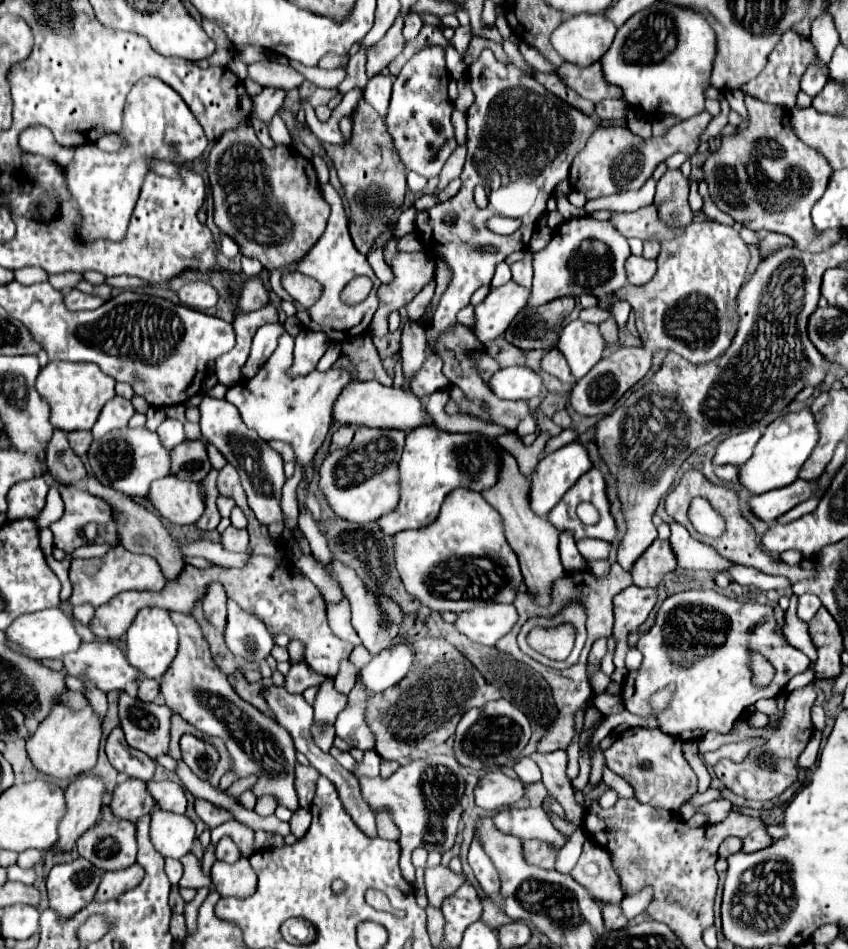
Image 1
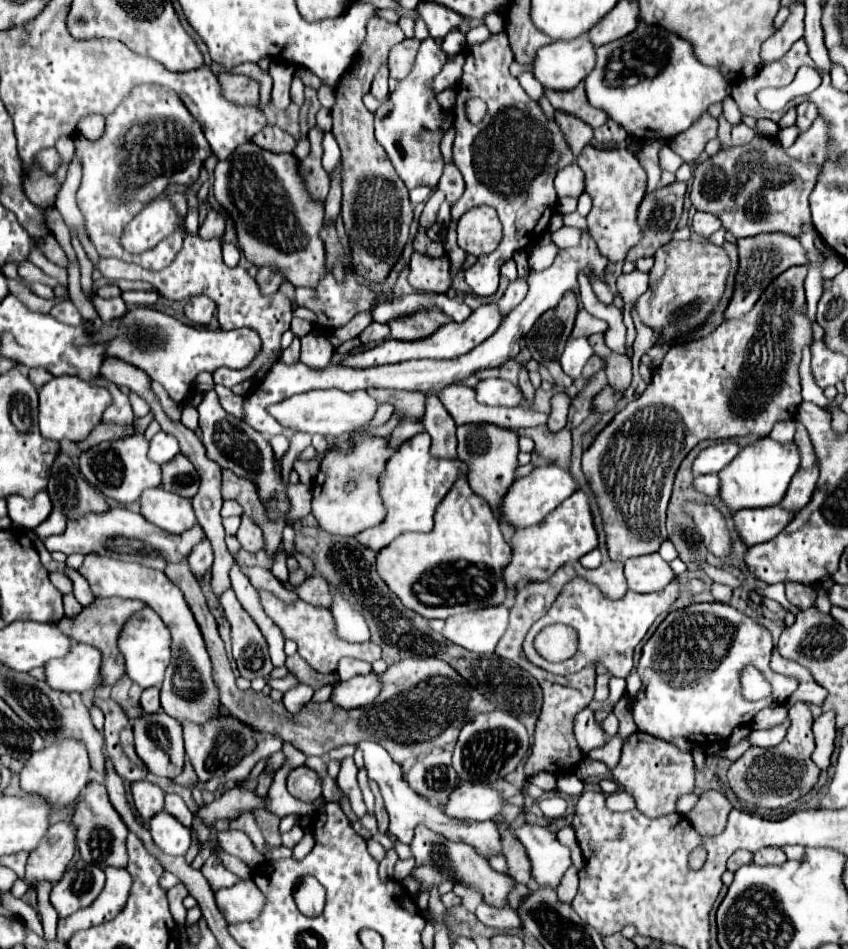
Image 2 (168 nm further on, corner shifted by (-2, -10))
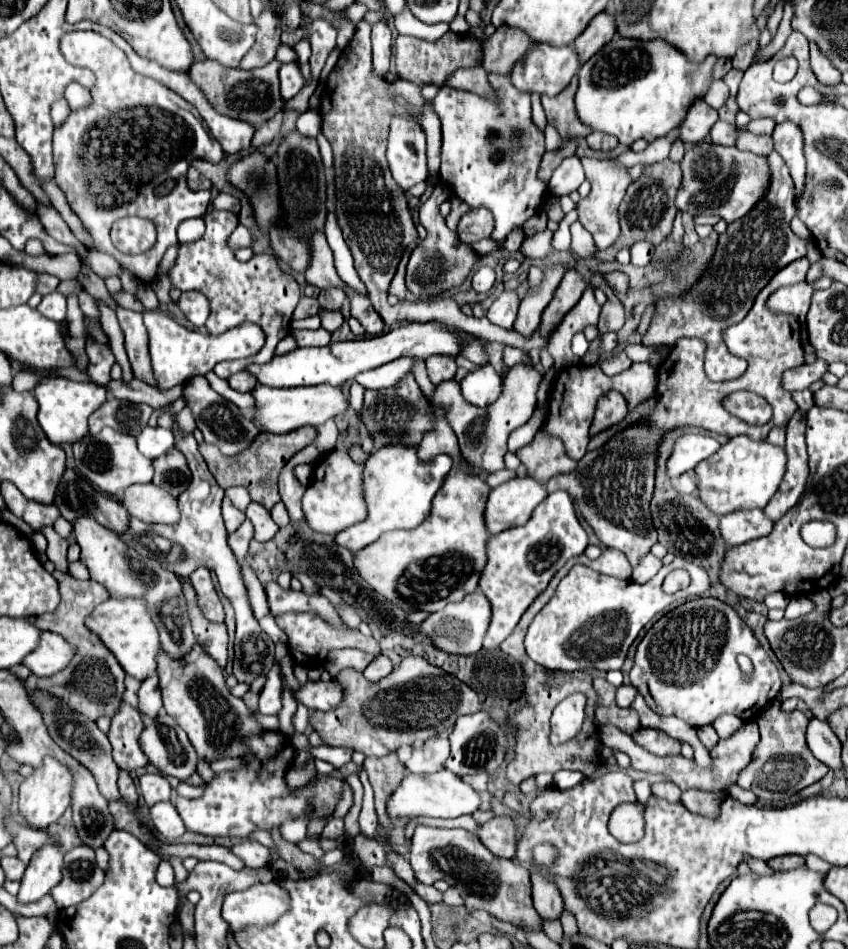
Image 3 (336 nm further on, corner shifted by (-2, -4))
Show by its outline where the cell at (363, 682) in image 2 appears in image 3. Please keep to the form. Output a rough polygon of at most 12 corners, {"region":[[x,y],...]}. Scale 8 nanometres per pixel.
{"region":[[306,681],[296,701],[306,709],[330,711],[342,701],[332,681]]}

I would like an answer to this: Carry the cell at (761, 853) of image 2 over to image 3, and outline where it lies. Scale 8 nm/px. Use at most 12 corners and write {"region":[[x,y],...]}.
{"region":[[800,855],[776,857],[768,861],[774,871],[792,871],[804,867]]}

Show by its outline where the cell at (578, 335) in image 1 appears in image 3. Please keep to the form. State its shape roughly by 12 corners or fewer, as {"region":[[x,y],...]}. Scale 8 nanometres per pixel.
{"region":[[576,333],[572,339],[574,355],[582,357],[590,343],[584,333]]}

